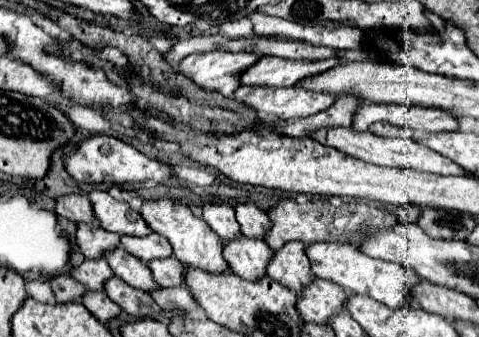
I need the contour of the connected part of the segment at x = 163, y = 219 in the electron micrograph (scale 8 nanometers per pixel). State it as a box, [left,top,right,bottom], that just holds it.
[139,199,229,273]

